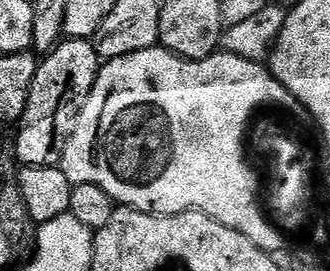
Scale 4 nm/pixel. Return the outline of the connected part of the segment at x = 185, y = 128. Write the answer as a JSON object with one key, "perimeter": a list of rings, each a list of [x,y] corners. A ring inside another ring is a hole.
{"perimeter":[[[159,45],[152,49],[144,49],[140,53],[128,53],[128,57],[116,57],[103,62],[98,69],[98,76],[94,82],[92,93],[80,113],[80,121],[76,121],[76,133],[72,133],[72,141],[68,141],[68,149],[64,149],[64,157],[60,164],[62,172],[68,177],[70,184],[83,183],[84,185],[100,185],[108,197],[114,199],[115,204],[123,207],[134,207],[149,215],[179,215],[185,211],[202,211],[210,215],[220,225],[238,231],[248,241],[256,244],[261,251],[278,253],[279,240],[277,235],[262,222],[254,205],[254,171],[262,171],[262,167],[270,167],[270,151],[282,143],[278,135],[302,135],[302,110],[306,106],[275,77],[269,66],[253,59],[236,57],[225,53],[215,53],[206,59],[181,59]],[[252,115],[258,115],[254,123],[258,128],[250,127]]]}

